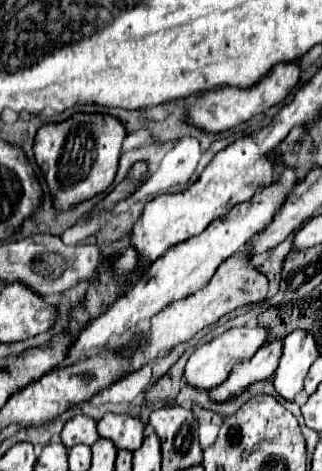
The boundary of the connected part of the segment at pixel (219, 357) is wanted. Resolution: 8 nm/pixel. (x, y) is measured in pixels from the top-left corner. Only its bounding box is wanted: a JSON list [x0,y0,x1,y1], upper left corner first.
[184,326,270,388]

